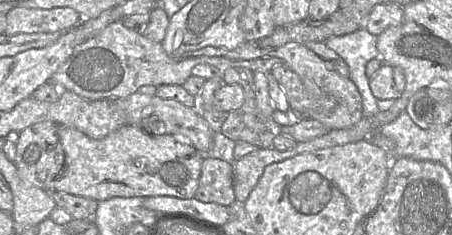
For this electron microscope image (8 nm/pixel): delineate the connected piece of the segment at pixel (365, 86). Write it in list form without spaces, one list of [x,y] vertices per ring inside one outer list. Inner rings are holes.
[[[361,28],[349,34],[333,36],[325,43],[347,63],[350,70],[349,78],[355,83],[362,97],[364,115],[371,116],[378,113],[380,110],[377,98],[372,93],[370,79],[366,75],[368,61],[380,57],[377,36],[366,28]]]

